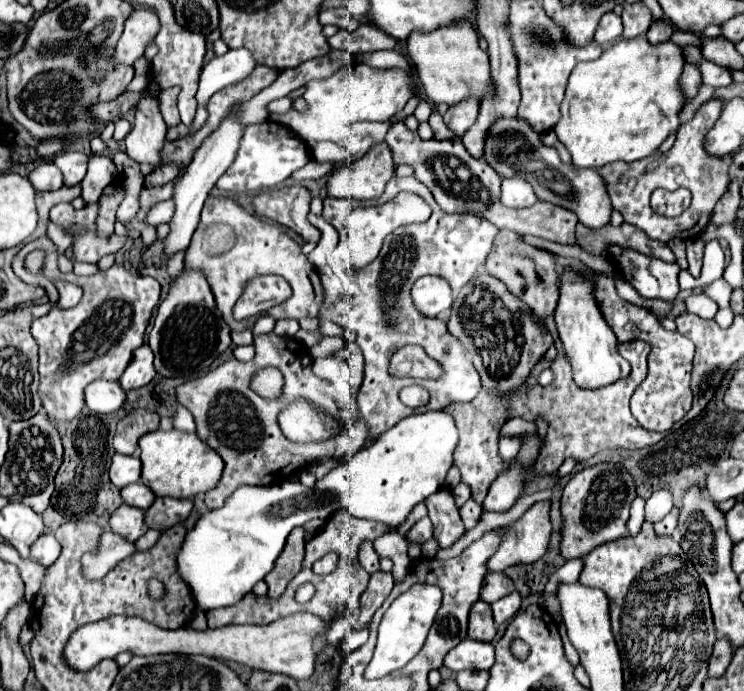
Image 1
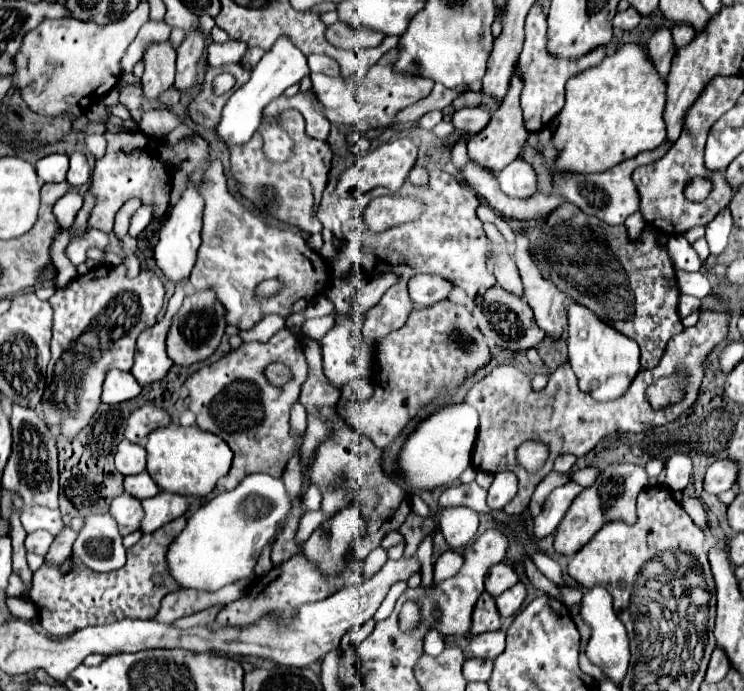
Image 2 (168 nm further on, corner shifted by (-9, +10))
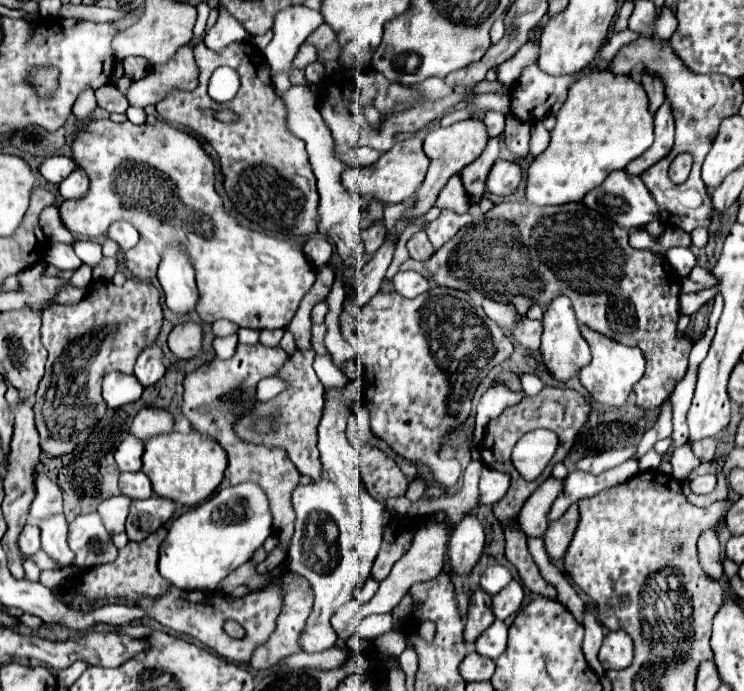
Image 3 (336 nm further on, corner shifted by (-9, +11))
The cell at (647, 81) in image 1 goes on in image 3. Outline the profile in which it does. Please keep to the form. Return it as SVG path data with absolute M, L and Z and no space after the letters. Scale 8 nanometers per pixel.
M610 71L590 73L574 81L568 97L556 113L556 125L550 131L550 145L528 167L526 199L534 205L564 205L582 201L588 191L598 187L612 171L624 169L632 159L642 155L654 141L654 117L648 113L648 97L632 77L612 75Z

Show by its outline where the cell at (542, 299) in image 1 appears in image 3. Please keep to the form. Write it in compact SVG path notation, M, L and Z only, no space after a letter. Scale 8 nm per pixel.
M554 299L550 305L544 307L544 333L542 333L542 345L540 345L540 353L542 353L542 363L548 369L548 373L560 381L566 383L568 379L572 379L574 375L578 375L578 371L590 363L590 347L586 343L586 339L582 337L580 329L578 329L578 321L574 315L574 309L570 305L568 299Z

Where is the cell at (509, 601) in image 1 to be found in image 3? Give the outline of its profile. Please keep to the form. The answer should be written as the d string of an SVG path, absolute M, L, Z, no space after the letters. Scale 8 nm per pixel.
M512 581L508 587L504 587L500 593L496 593L492 597L492 611L494 611L496 619L504 621L510 615L514 615L522 607L522 599L524 599L524 591L518 581Z

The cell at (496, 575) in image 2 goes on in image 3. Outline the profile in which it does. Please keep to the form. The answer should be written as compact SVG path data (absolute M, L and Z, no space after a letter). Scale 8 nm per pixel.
M494 565L494 567L488 567L484 571L484 575L480 577L480 587L490 593L490 595L496 595L500 589L504 589L508 583L512 581L512 575L506 567L502 565Z

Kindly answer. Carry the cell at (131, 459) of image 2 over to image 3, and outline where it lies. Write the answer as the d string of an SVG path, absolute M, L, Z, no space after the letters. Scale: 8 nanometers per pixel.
M128 435L116 451L116 463L120 471L140 471L142 453L144 453L144 443L138 437Z

